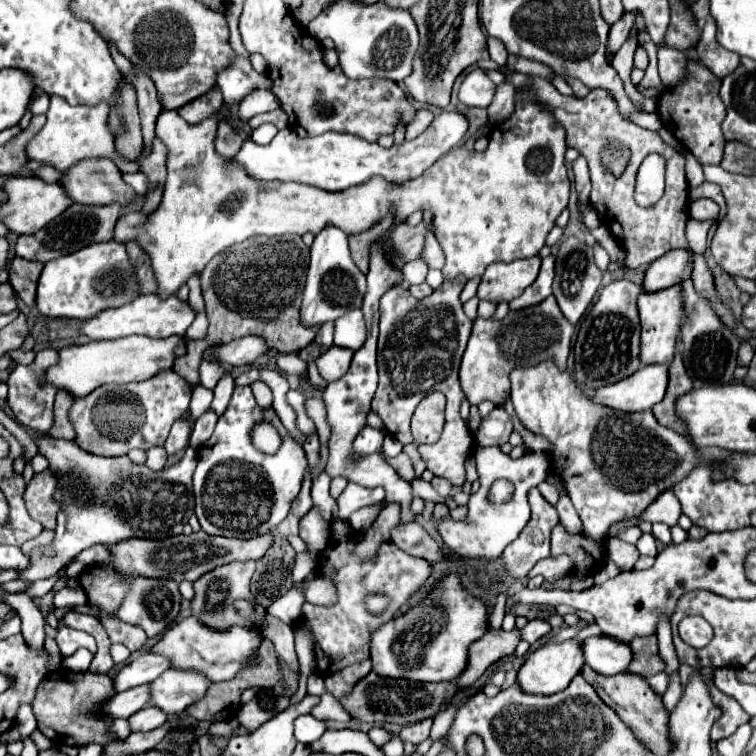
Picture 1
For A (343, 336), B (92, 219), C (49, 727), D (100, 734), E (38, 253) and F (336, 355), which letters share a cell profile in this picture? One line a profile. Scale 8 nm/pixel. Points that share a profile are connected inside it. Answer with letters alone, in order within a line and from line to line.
A
B E
C D
F

